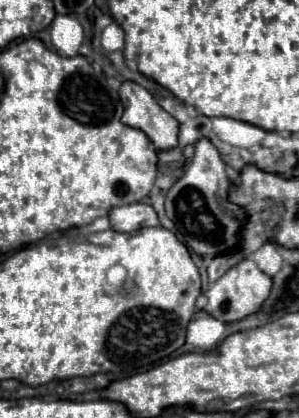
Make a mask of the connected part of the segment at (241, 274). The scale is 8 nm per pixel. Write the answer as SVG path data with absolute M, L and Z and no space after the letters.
M243 259L205 291L207 305L203 307L203 311L209 313L211 317L223 321L223 323L241 321L241 319L245 319L261 309L261 305L265 303L265 299L271 293L271 287L273 287L273 279L267 273L263 273L255 261Z

